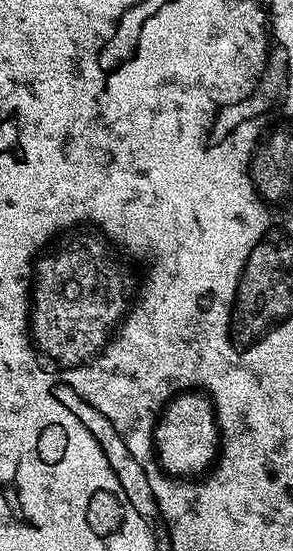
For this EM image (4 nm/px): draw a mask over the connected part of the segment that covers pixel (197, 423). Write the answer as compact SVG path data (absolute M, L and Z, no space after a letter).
M195 391L175 395L163 407L155 423L154 445L157 461L165 473L177 478L190 478L205 473L215 463L220 450L213 403Z

